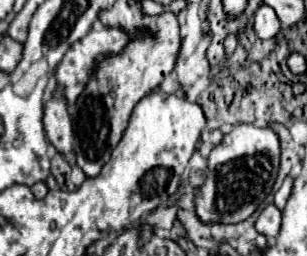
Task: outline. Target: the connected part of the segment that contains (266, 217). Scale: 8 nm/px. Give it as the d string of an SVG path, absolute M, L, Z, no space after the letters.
M269 204L269 206L259 214L259 218L257 218L257 222L255 222L255 228L257 228L261 234L265 234L267 238L275 238L279 226L281 226L281 212L279 212L279 208L277 208L275 204Z

